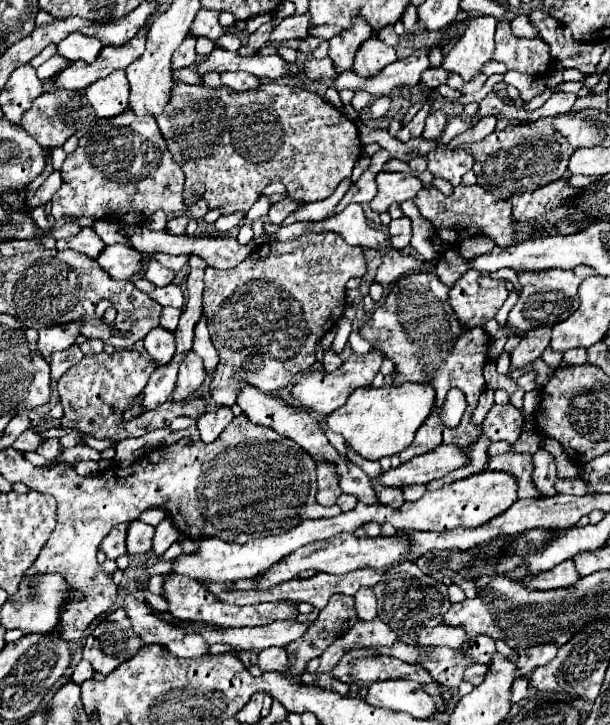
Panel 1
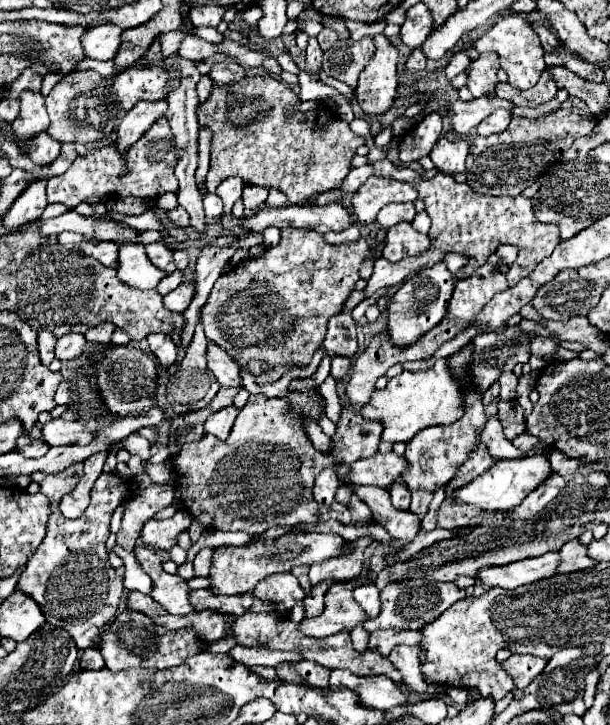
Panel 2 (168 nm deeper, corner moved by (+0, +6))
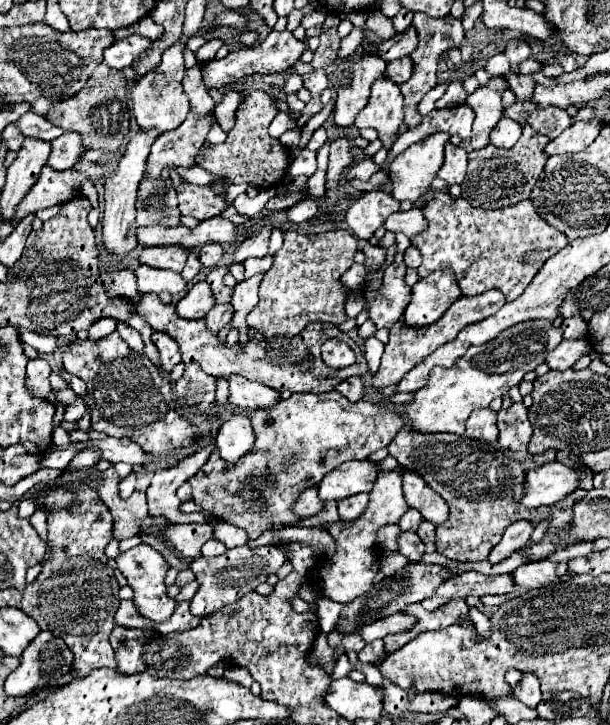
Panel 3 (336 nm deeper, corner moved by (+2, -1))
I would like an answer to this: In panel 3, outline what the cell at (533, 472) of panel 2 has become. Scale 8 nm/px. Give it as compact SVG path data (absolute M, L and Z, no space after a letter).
M558 460L528 470L524 506L552 506L576 492L580 488L580 480L582 474L578 470L568 468Z

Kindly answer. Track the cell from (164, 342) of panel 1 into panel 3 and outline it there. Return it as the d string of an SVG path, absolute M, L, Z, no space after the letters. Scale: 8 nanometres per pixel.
M154 332L152 334L152 342L156 344L158 352L160 352L160 360L162 360L162 368L166 372L170 372L180 360L180 350L178 350L178 344L176 340L172 340L170 336L166 336L164 332Z

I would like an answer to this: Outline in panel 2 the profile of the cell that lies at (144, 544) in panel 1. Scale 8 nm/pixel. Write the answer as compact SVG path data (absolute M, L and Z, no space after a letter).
M178 509L170 519L150 519L144 523L142 531L140 531L140 541L142 545L154 547L154 549L170 549L172 545L176 545L176 535L184 529L188 529L192 523L192 517L184 511Z

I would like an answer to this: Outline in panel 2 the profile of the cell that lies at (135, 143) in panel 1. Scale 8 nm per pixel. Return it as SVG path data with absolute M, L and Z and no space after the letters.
M166 117L154 121L154 125L124 153L118 149L116 141L104 147L88 149L88 155L78 155L70 169L64 175L52 177L48 181L48 203L62 203L68 209L86 201L92 195L122 199L122 197L140 197L148 203L154 203L164 193L176 193L178 181L174 177L176 165L176 149L174 139L168 127Z

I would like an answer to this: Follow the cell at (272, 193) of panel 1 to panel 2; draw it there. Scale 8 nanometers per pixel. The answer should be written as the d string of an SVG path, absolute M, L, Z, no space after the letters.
M248 185L242 191L242 201L244 201L244 209L258 209L266 197L268 197L270 188Z

